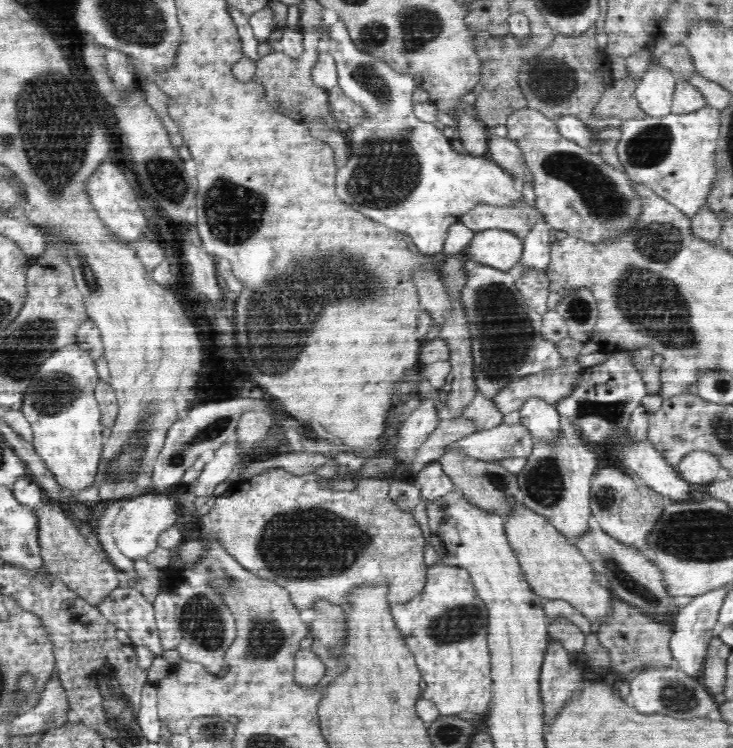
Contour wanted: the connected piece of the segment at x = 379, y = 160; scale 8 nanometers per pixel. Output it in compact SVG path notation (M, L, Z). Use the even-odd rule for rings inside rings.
M342 19L329 26L327 52L335 60L338 82L343 93L359 104L365 117L345 133L349 144L348 162L337 170L336 194L363 216L392 230L412 237L424 256L443 252L450 226L459 223L466 212L477 206L522 206L524 196L519 183L496 162L482 156L464 155L452 149L449 139L435 125L422 122L413 111L413 92L417 89L412 75L398 73L380 57L360 51Z

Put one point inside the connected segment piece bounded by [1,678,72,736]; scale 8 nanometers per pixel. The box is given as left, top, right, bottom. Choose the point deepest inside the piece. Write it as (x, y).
(53, 710)

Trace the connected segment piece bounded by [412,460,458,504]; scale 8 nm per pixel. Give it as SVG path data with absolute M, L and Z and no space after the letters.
M430 460L419 473L413 475L412 480L419 485L421 496L427 500L427 504L439 496L458 490L451 478L443 471L439 461Z

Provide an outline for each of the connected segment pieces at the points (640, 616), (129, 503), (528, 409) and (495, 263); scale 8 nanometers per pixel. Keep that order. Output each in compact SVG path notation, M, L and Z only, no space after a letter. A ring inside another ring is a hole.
M613 597L611 612L613 615L601 624L597 637L608 649L611 658L610 668L616 673L628 674L634 670L668 668L674 665L671 656L670 641L673 625L669 621L652 619L638 607Z
M138 496L124 500L122 508L113 524L113 537L124 556L134 560L146 559L158 546L158 535L167 528L174 527L178 520L177 504L169 496Z
M530 397L519 408L521 414L521 423L532 433L534 442L544 441L544 443L553 443L559 439L562 429L561 416L556 410L556 404Z
M488 229L477 231L466 254L477 264L506 271L521 260L524 242L510 231Z

